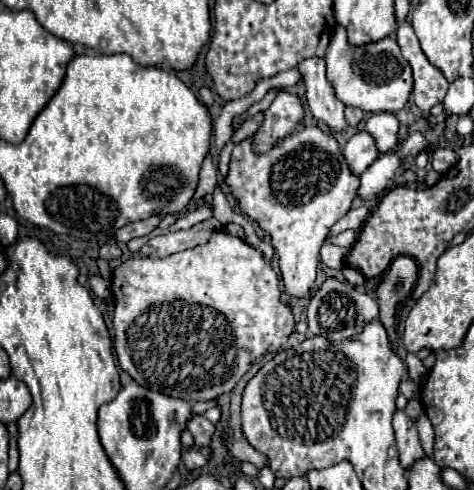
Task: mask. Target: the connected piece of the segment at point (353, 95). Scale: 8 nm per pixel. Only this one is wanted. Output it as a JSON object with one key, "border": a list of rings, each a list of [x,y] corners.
{"border":[[[336,27],[326,51],[326,77],[334,87],[338,101],[348,107],[358,107],[364,113],[400,111],[412,93],[410,63],[402,57],[396,41],[376,41],[354,47],[348,43],[344,27]]]}

